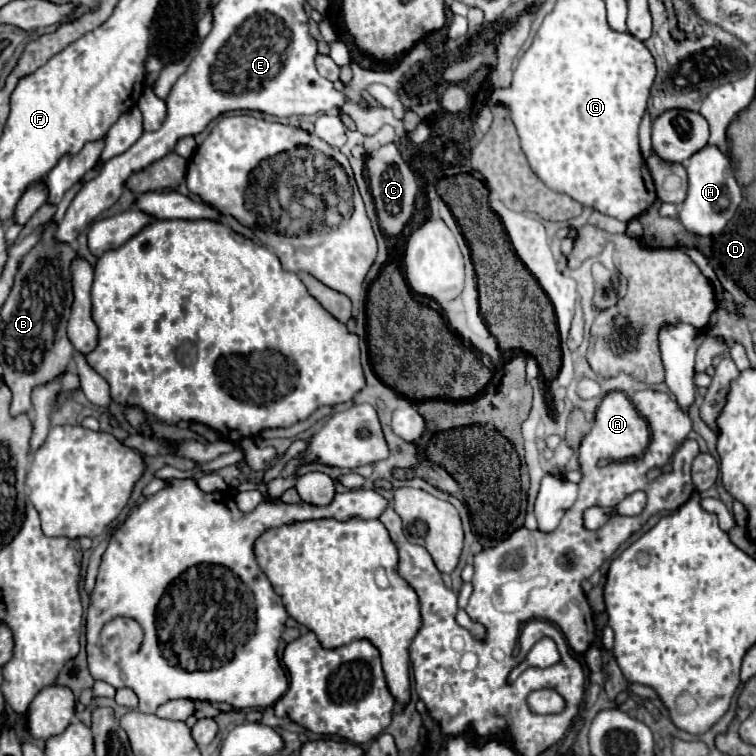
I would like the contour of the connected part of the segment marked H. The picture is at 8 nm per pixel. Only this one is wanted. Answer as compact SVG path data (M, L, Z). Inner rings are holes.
M707 144L689 160L685 160L685 168L689 174L689 192L687 192L687 200L683 202L683 208L679 210L681 224L699 236L721 232L725 224L733 218L737 206L743 200L729 158L717 146Z

